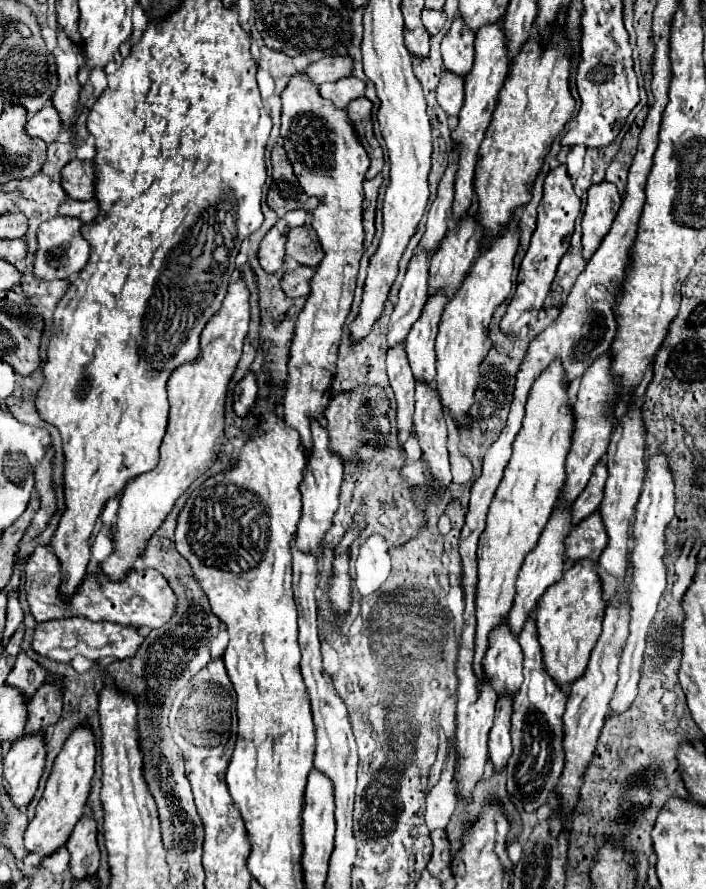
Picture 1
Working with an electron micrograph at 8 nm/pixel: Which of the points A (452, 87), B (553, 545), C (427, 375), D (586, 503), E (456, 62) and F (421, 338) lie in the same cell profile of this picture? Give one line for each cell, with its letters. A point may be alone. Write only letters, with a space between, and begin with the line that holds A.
A
B
C F
D
E

